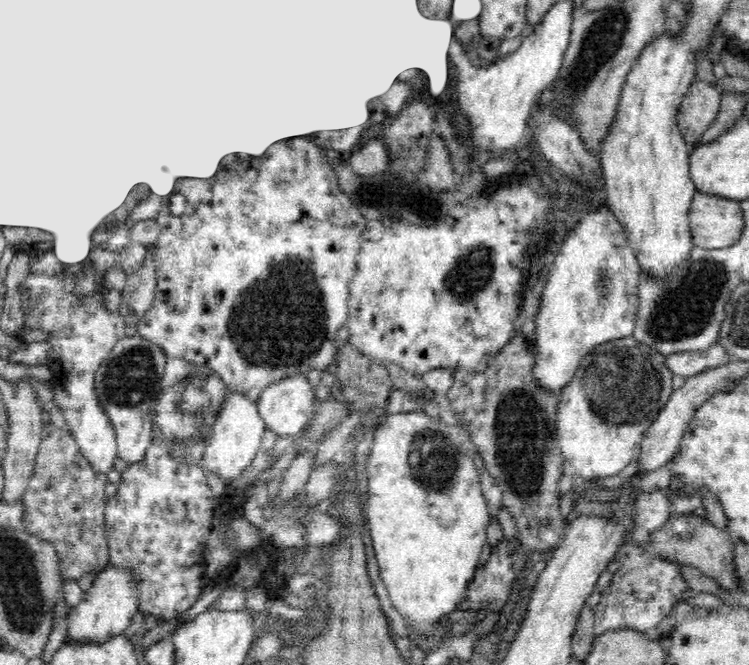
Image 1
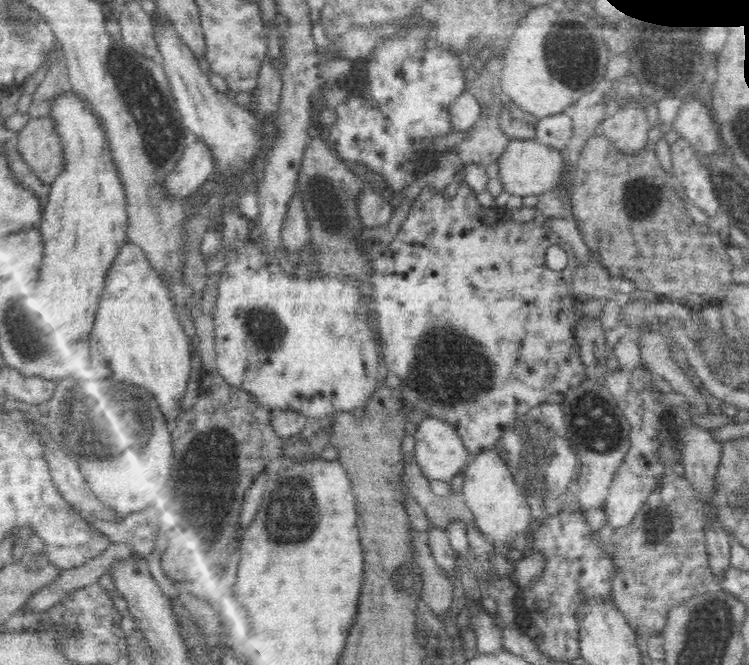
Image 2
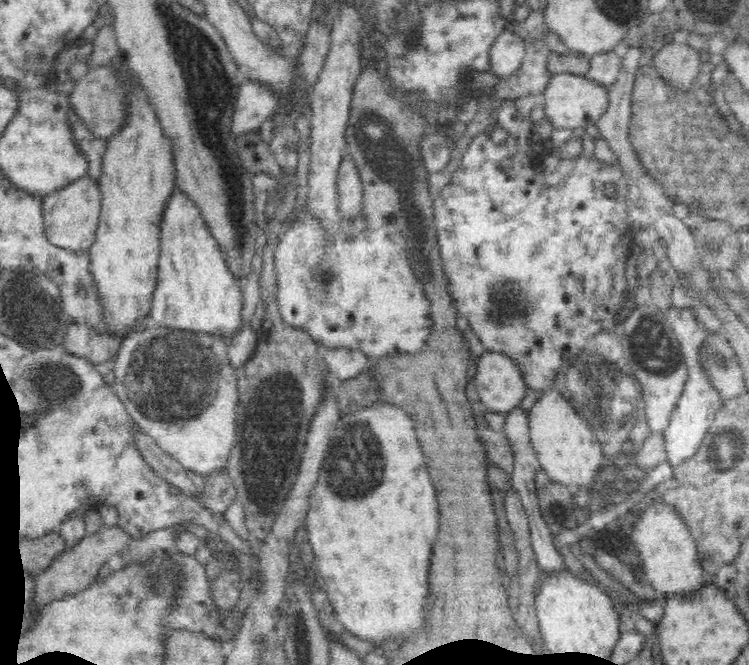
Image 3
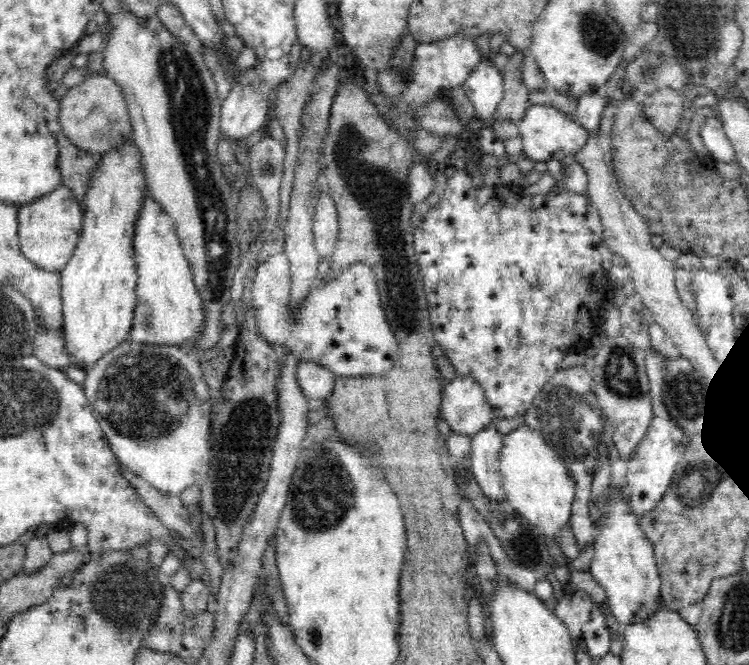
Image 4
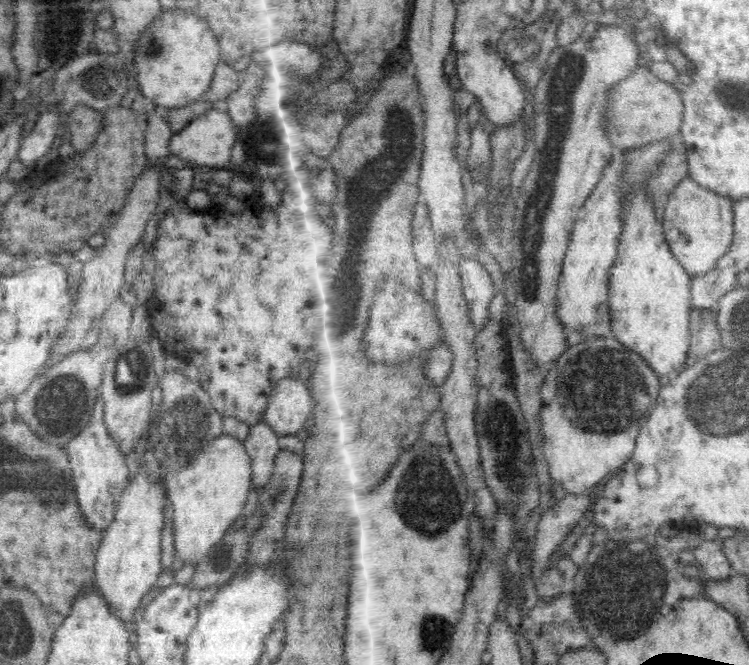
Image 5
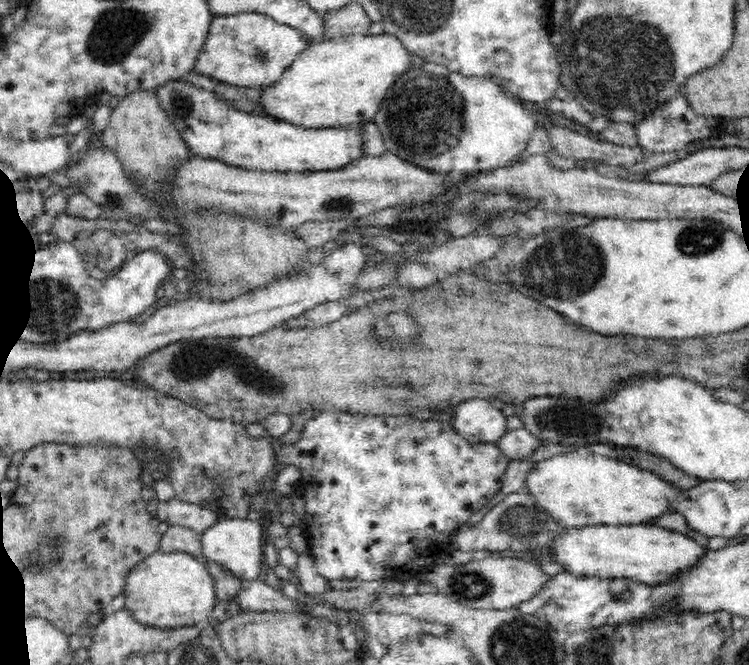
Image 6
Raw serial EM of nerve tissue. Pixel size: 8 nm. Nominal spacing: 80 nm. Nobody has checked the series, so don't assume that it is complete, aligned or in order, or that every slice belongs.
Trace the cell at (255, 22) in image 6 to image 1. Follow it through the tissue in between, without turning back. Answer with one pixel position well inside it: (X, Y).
(716, 222)

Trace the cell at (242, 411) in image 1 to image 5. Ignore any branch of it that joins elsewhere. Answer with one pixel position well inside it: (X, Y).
(208, 498)

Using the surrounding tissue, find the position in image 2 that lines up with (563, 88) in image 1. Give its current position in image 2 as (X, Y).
(171, 130)

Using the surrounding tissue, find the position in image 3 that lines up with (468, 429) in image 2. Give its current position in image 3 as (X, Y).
(530, 363)

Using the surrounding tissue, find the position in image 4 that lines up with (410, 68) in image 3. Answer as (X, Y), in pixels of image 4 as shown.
(392, 93)

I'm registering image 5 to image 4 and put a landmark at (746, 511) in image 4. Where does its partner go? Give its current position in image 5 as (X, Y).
(3, 516)

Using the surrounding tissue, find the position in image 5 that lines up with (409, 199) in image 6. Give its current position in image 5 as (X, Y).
(522, 361)

